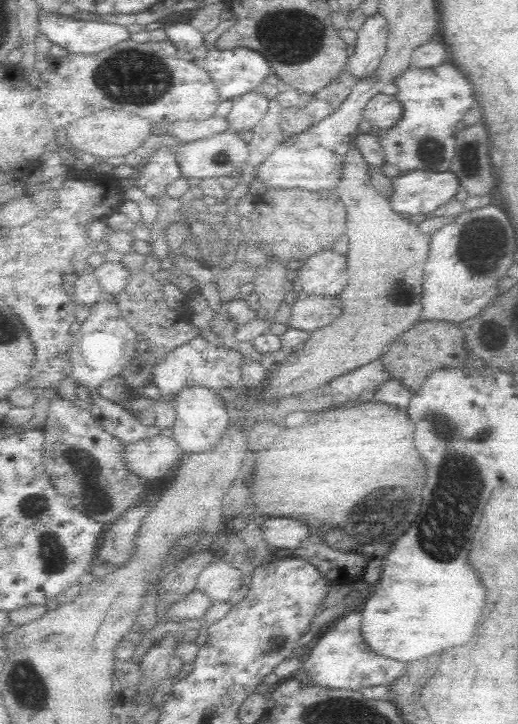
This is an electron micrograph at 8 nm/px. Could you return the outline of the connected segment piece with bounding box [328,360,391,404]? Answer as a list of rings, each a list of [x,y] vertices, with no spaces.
[[[376,360],[376,362],[354,369],[354,372],[350,374],[346,373],[344,376],[334,378],[328,385],[334,394],[336,404],[344,404],[350,400],[368,402],[374,398],[374,392],[390,379],[391,376],[381,360]]]

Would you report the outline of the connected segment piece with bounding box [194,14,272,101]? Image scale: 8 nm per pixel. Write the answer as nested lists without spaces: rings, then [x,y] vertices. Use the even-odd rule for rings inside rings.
[[[225,15],[223,23],[218,29],[212,30],[211,33],[206,34],[206,47],[207,55],[205,58],[194,59],[200,68],[203,68],[210,75],[216,91],[218,91],[218,97],[221,100],[232,100],[232,98],[240,98],[256,90],[260,84],[265,82],[265,79],[271,74],[271,66],[264,56],[259,52],[254,52],[243,46],[236,46],[236,48],[226,48],[226,50],[220,50],[215,45],[216,39],[229,28],[232,28],[236,24],[236,18]]]

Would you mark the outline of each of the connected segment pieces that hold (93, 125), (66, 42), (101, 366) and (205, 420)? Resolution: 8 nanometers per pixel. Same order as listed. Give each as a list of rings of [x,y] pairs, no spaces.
[[[104,109],[91,112],[85,117],[72,121],[72,124],[66,128],[68,134],[68,142],[82,150],[88,152],[92,156],[100,156],[100,158],[114,158],[114,156],[126,156],[128,152],[136,150],[144,144],[146,137],[152,133],[150,123],[136,113],[120,109]]]
[[[56,11],[39,12],[39,31],[44,33],[52,44],[62,46],[72,54],[96,54],[102,50],[108,50],[116,46],[118,42],[130,39],[131,33],[124,26],[106,22],[87,22],[86,20],[74,20],[71,16],[58,15]]]
[[[114,295],[102,296],[89,311],[90,315],[81,323],[78,332],[71,336],[69,355],[72,363],[70,378],[76,387],[84,386],[92,392],[104,380],[122,375],[126,366],[141,360],[141,357],[136,350],[140,337],[136,338],[135,331],[122,318]]]
[[[188,385],[174,396],[172,403],[176,413],[172,438],[177,443],[178,450],[182,450],[184,454],[194,454],[216,446],[216,442],[228,428],[228,414],[219,393],[208,387]]]

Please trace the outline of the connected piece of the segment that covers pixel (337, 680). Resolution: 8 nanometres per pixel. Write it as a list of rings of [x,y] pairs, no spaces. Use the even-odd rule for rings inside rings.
[[[360,608],[350,614],[346,613],[330,622],[315,638],[301,662],[302,670],[306,670],[312,685],[334,690],[362,691],[373,686],[390,687],[394,680],[398,680],[406,672],[404,662],[396,662],[368,650],[360,634],[362,619]]]

